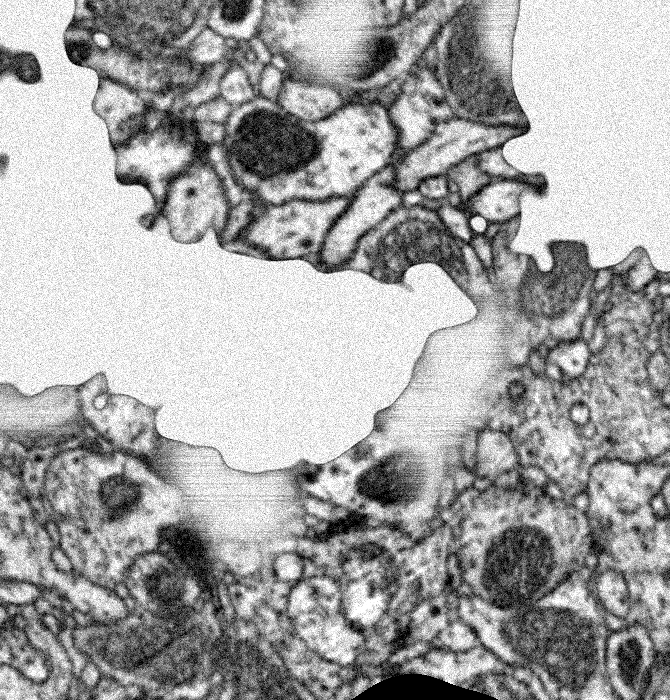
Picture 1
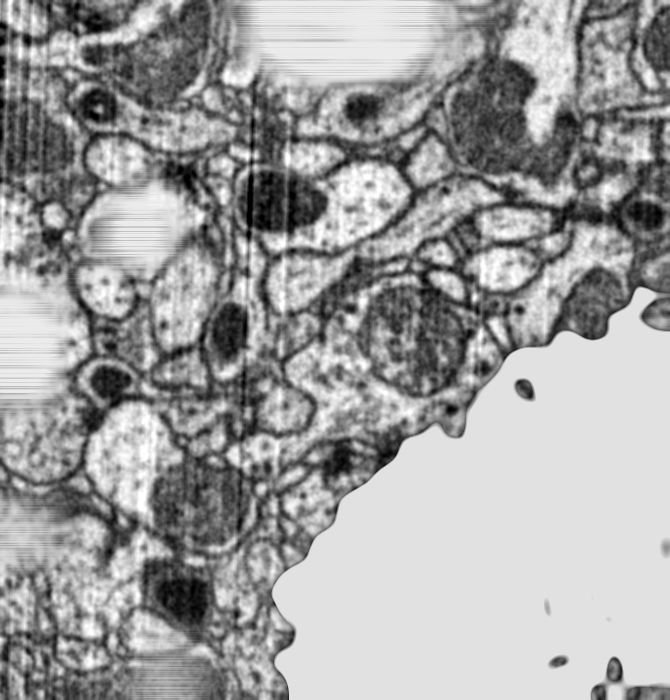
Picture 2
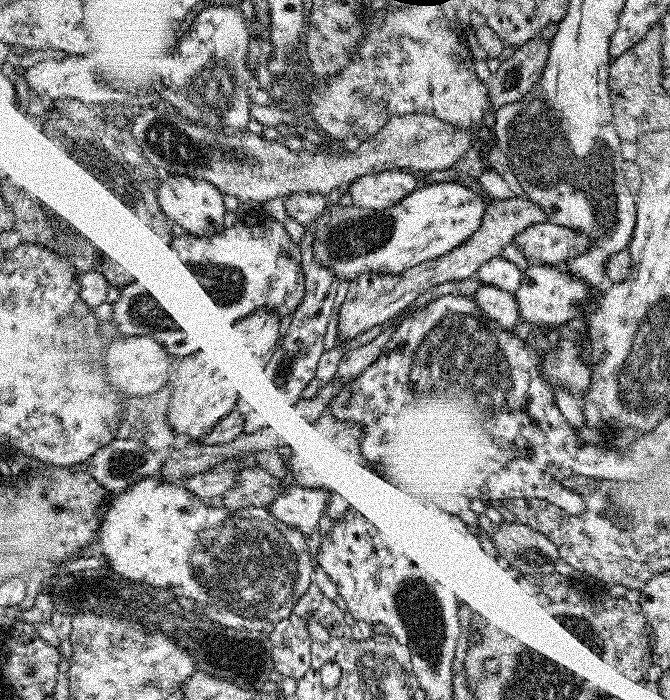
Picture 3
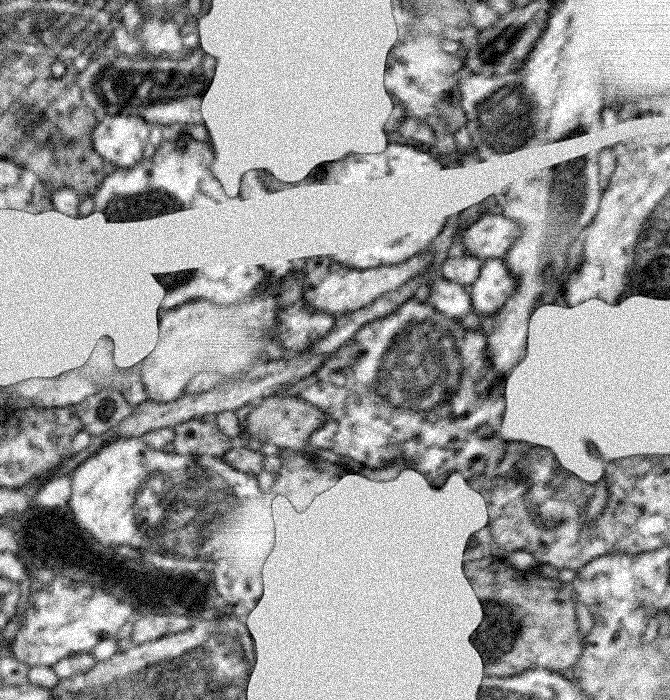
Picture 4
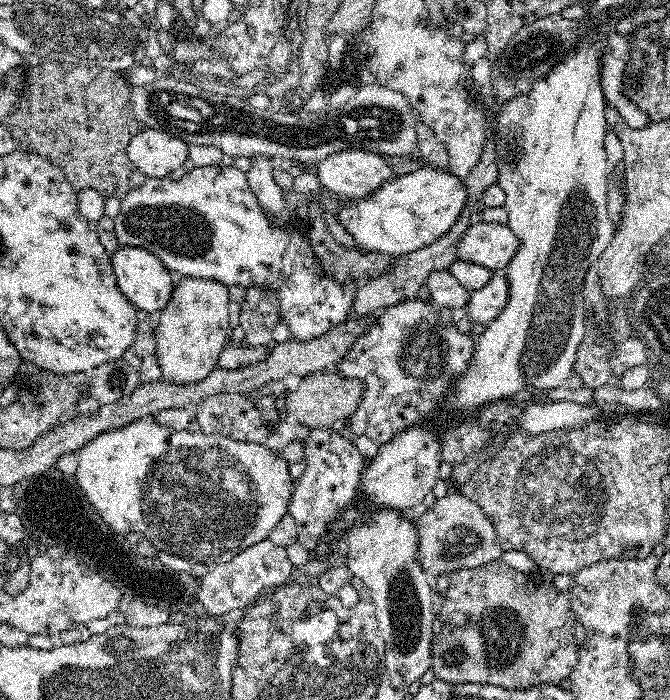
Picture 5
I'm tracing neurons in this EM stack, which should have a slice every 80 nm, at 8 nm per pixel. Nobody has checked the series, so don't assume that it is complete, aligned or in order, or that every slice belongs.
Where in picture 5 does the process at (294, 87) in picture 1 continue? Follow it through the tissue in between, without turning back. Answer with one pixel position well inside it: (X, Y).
(353, 174)

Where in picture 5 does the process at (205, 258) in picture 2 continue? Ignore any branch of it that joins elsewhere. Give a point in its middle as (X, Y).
(191, 331)

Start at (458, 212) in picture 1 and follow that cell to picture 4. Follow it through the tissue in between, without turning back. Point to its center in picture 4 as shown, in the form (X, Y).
(456, 301)

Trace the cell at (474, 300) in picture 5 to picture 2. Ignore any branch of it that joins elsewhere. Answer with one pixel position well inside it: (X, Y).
(503, 269)

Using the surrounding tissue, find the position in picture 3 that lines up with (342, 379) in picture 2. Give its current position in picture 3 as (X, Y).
(384, 413)

